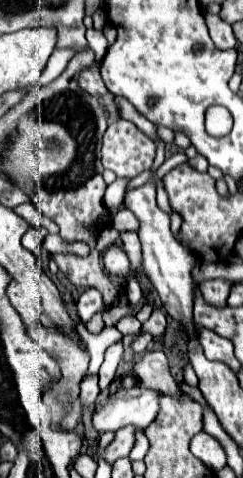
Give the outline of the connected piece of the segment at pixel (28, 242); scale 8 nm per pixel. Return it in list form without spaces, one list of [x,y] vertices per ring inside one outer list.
[[[31,227],[31,229],[23,235],[23,245],[25,245],[29,251],[37,253],[37,251],[41,249],[41,239],[43,239],[43,237],[45,237],[45,231],[43,231],[43,229]]]

